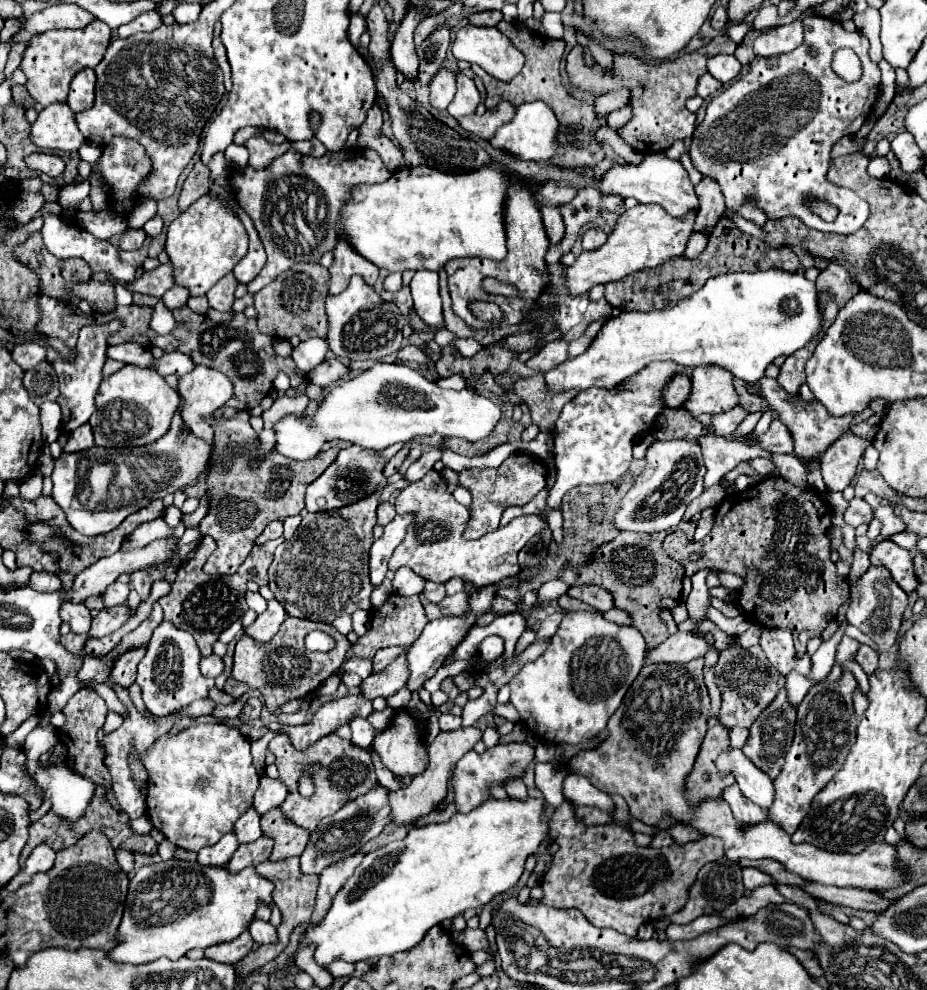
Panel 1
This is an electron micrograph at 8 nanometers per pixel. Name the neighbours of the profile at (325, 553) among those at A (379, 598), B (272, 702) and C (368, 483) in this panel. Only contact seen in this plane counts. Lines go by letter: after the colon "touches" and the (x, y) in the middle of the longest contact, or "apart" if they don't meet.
A: touches (370, 600)
B: touches (309, 619)
C: touches (345, 505)

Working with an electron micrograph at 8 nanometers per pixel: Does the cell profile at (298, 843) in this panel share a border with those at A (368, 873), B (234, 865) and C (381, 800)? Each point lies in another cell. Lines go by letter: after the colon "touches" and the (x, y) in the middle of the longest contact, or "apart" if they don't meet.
A: apart
B: touches (272, 843)
C: touches (305, 844)

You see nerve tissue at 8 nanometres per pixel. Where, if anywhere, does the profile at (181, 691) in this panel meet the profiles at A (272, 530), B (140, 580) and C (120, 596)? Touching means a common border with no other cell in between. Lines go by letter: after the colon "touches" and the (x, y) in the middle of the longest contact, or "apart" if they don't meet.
A: apart
B: apart
C: apart

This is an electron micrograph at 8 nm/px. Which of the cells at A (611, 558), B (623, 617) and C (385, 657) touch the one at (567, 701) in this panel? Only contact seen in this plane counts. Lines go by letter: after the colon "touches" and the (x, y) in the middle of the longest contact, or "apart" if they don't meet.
A: touches (637, 628)
B: touches (612, 621)
C: apart

